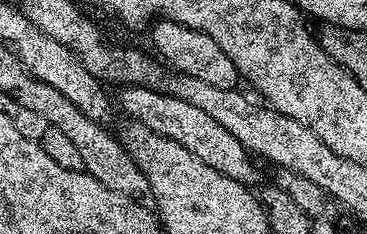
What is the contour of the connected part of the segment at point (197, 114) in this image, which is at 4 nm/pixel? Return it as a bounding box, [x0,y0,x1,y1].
[121,85,258,185]

